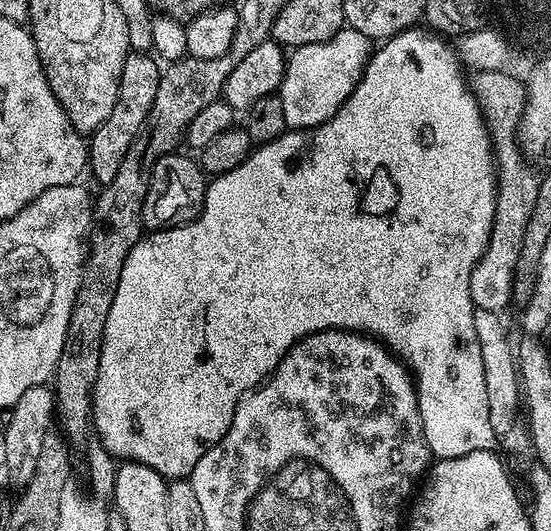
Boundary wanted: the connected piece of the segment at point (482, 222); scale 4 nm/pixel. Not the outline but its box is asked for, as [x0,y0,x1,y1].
[92,28,498,480]

